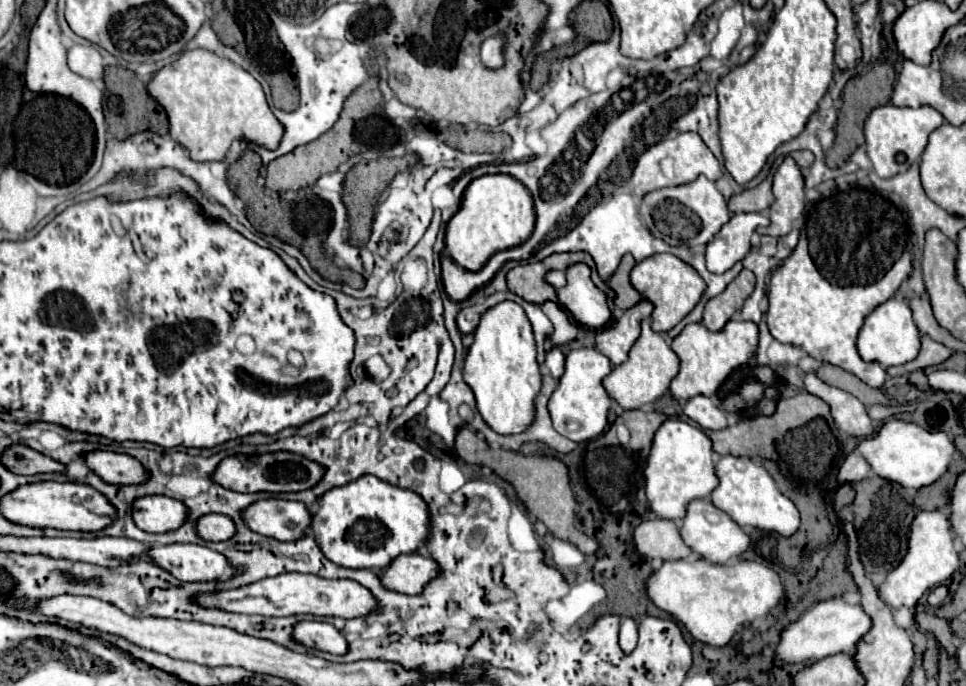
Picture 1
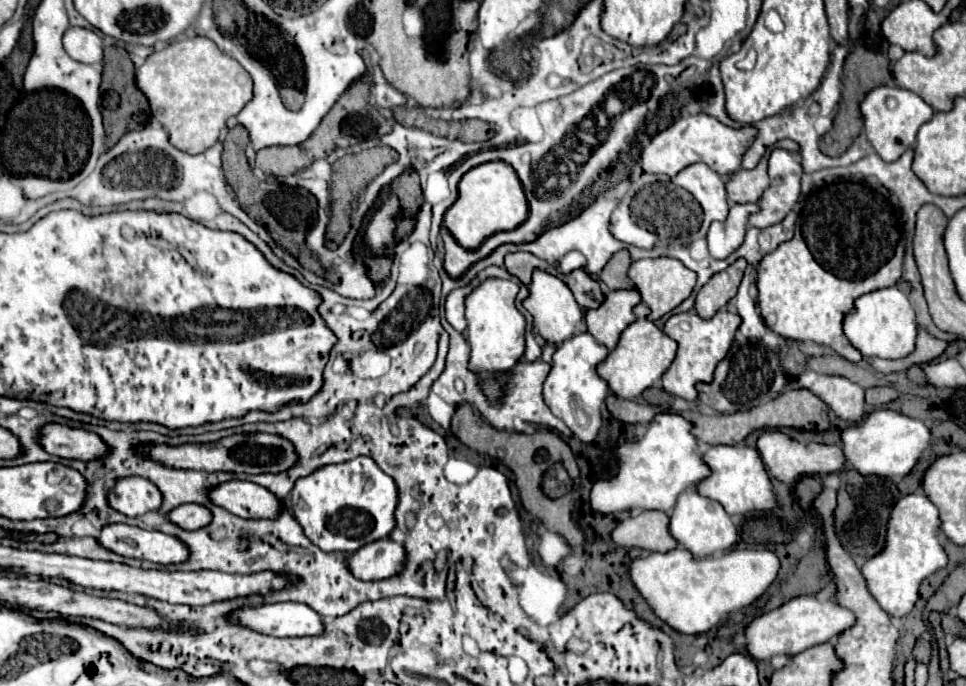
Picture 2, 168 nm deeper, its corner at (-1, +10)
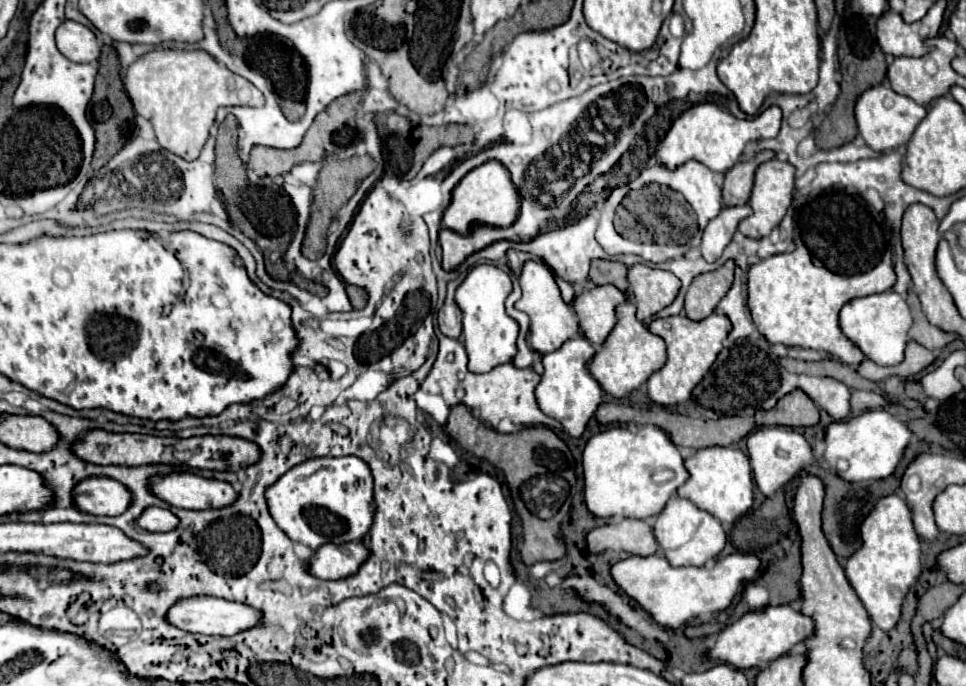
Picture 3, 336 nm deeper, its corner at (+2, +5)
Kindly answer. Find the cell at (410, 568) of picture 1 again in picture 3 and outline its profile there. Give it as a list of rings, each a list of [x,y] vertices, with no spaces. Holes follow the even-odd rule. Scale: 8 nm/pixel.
[[[327,542],[325,546],[315,550],[313,558],[307,564],[307,572],[323,580],[345,578],[345,574],[355,574],[361,562],[365,562],[363,542],[345,542],[345,544]]]

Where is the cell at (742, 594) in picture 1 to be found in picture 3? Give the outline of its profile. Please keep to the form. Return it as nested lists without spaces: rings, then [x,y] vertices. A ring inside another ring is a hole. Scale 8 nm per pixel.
[[[661,554],[651,556],[629,556],[611,566],[613,580],[641,604],[649,616],[667,628],[679,628],[685,622],[691,622],[699,614],[725,610],[735,594],[743,588],[745,582],[753,580],[759,572],[761,560],[753,554],[731,554],[719,560],[713,568],[673,568]]]

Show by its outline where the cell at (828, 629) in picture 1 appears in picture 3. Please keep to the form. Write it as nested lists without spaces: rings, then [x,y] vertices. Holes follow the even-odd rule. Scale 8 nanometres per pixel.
[[[795,604],[769,606],[759,612],[747,612],[737,622],[723,628],[717,634],[715,646],[707,650],[707,658],[719,664],[729,664],[739,670],[753,666],[767,666],[769,662],[789,652],[793,646],[797,646],[811,634],[813,634],[813,620],[803,616]]]

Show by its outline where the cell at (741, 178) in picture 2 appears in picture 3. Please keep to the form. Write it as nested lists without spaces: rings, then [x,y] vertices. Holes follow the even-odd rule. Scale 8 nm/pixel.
[[[763,150],[755,154],[751,160],[741,160],[733,168],[725,172],[725,182],[723,182],[723,204],[725,206],[741,206],[749,202],[751,188],[753,188],[753,178],[755,170],[759,164],[775,158],[771,150]]]

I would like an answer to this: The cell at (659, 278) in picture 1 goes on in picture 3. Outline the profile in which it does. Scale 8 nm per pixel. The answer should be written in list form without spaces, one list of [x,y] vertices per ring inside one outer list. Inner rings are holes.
[[[635,264],[629,268],[629,284],[637,302],[637,318],[645,320],[673,302],[679,292],[679,278],[665,270]]]

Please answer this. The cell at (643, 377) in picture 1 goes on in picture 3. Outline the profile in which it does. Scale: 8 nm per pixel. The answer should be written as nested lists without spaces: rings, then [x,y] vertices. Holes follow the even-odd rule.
[[[623,302],[615,310],[617,310],[617,324],[603,342],[603,346],[595,352],[587,368],[607,394],[611,394],[613,398],[625,398],[629,392],[647,382],[649,374],[653,374],[665,364],[667,352],[665,352],[665,342],[655,334],[651,334],[635,318],[635,304]]]

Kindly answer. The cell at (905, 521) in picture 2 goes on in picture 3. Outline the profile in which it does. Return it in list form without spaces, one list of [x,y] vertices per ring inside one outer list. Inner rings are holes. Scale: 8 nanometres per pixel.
[[[889,494],[881,500],[877,500],[873,510],[861,522],[861,548],[845,564],[847,580],[853,586],[859,600],[863,602],[873,626],[887,632],[897,624],[897,620],[901,616],[901,602],[905,600],[907,590],[917,582],[917,578],[921,574],[921,560],[919,558],[921,558],[921,542],[919,542],[919,536],[913,528],[913,520],[911,520],[907,502],[899,494]]]

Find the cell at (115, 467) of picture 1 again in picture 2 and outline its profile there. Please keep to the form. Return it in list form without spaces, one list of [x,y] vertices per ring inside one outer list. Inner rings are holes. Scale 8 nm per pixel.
[[[46,425],[40,435],[44,449],[56,457],[96,461],[108,457],[110,449],[100,435],[86,429],[72,429],[66,425]]]

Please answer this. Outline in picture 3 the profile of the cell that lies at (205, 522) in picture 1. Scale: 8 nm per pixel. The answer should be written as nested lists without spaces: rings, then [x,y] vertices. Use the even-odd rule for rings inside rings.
[[[149,506],[141,512],[141,516],[135,522],[139,528],[143,528],[147,532],[169,532],[169,530],[173,530],[173,526],[177,526],[179,520],[165,508]]]

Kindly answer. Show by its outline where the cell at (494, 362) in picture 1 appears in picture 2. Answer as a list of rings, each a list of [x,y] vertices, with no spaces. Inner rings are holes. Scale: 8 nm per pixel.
[[[486,279],[478,289],[466,297],[466,321],[468,321],[468,343],[470,361],[468,369],[480,379],[482,393],[492,405],[498,405],[504,395],[504,379],[500,375],[512,371],[524,355],[524,327],[526,319],[516,309],[514,299],[518,295],[518,285],[504,279]]]

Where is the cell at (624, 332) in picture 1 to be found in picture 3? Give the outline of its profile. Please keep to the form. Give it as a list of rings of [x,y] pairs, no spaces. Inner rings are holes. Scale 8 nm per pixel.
[[[611,284],[591,286],[573,300],[573,308],[579,316],[579,326],[587,340],[599,348],[617,324],[615,306],[625,300],[625,294]]]

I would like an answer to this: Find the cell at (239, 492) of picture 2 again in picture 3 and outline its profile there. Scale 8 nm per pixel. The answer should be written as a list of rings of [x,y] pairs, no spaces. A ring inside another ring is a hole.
[[[171,472],[149,478],[149,490],[175,508],[207,510],[221,508],[237,498],[237,490],[227,482],[203,478],[193,472]]]

